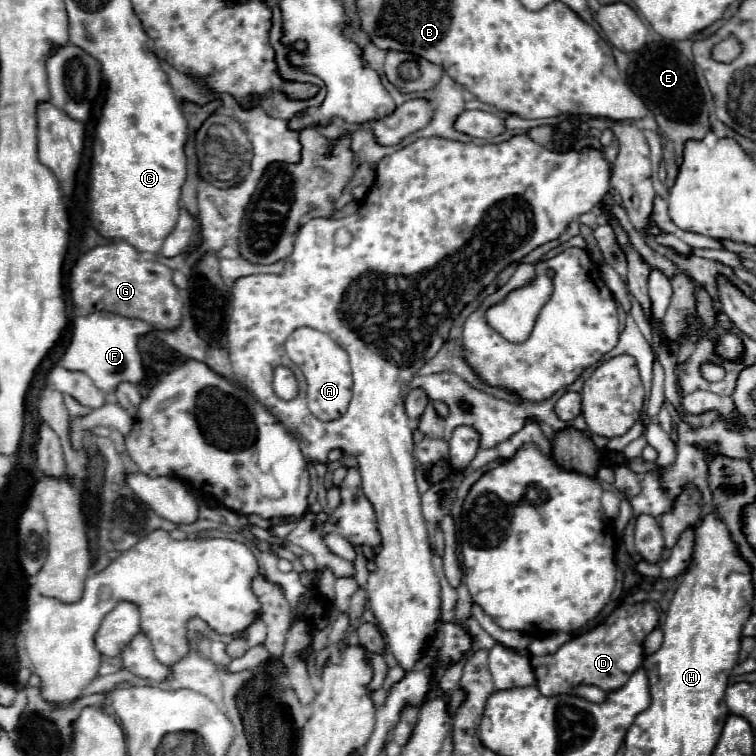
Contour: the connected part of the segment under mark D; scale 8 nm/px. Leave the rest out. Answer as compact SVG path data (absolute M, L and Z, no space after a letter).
M651 602L627 604L615 608L609 618L597 628L573 636L557 652L547 656L531 656L531 668L535 672L537 688L543 696L573 694L577 684L599 686L605 692L613 692L625 684L629 674L643 666L645 638L657 628L659 614Z

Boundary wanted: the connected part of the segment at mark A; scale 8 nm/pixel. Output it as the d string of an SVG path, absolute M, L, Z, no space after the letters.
M297 328L285 344L285 350L289 354L289 358L301 368L301 372L307 378L307 402L309 402L309 410L313 416L317 416L319 420L337 420L347 412L347 404L351 402L351 372L347 372L349 368L349 358L347 352L343 352L343 348L339 348L331 336L327 336L325 332L319 332L315 328Z

